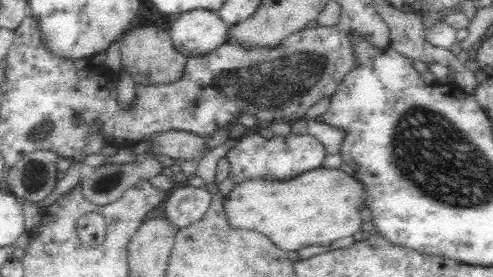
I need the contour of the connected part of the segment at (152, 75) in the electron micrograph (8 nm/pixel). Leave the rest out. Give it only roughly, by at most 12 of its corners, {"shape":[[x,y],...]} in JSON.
{"shape":[[159,26],[119,38],[121,69],[140,86],[177,82],[187,55]]}

